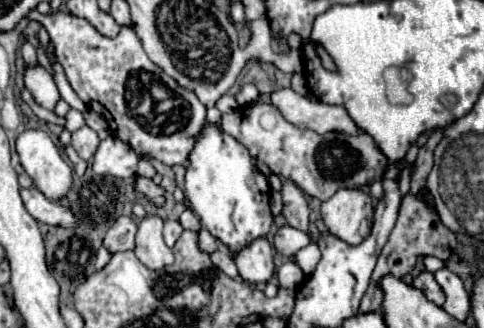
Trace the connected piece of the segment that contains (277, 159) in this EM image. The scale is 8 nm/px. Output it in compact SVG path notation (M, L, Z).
M262 100L238 108L232 114L224 114L222 130L246 146L254 160L264 162L278 176L290 178L308 196L318 200L328 200L340 188L360 188L364 184L380 182L388 170L388 158L378 150L370 134L358 132L356 136L350 136L302 130L286 122L272 104Z

